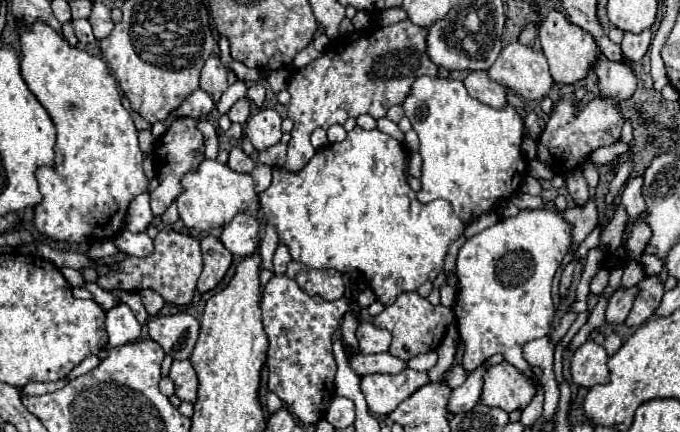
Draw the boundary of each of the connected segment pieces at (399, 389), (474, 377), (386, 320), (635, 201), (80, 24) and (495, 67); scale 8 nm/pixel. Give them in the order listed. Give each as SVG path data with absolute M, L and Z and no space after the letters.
M405 369L399 375L365 375L361 377L361 391L373 415L389 415L401 401L427 383L427 373Z
M495 354L493 357L487 359L485 365L477 367L473 373L469 373L467 381L453 389L451 391L451 397L449 397L449 403L447 403L447 411L451 415L455 413L465 413L465 411L471 411L473 405L479 401L479 395L481 395L481 385L483 385L483 373L487 371L489 365L495 365L495 363L501 363L503 361L503 355Z
M401 293L393 305L385 307L383 313L379 313L373 319L373 323L381 329L391 331L393 343L391 343L389 353L403 361L409 361L411 357L415 357L419 353L429 353L439 347L447 325L453 323L453 313L449 307L443 307L443 305L433 307L427 299L419 297L417 293Z
M639 175L635 179L629 179L623 193L621 193L621 203L625 205L625 209L629 213L629 225L637 215L641 215L647 209L645 199L641 195L641 189L643 189L643 177Z
M77 19L73 21L73 29L75 29L75 35L79 39L79 45L87 45L91 41L95 41L93 37L93 31L91 31L91 25L87 19Z
M519 41L509 43L499 53L487 75L523 99L543 99L553 85L545 55Z

